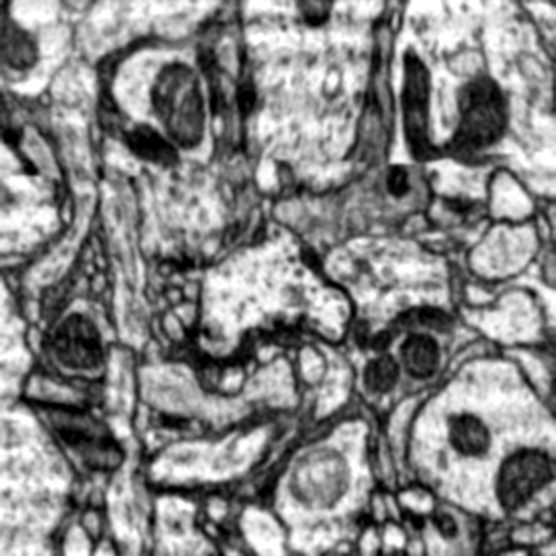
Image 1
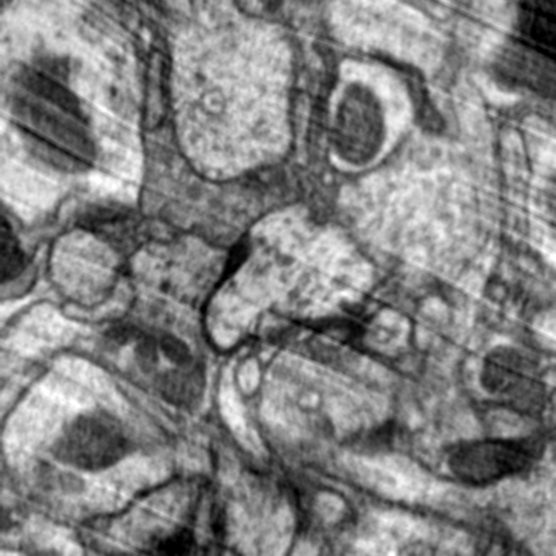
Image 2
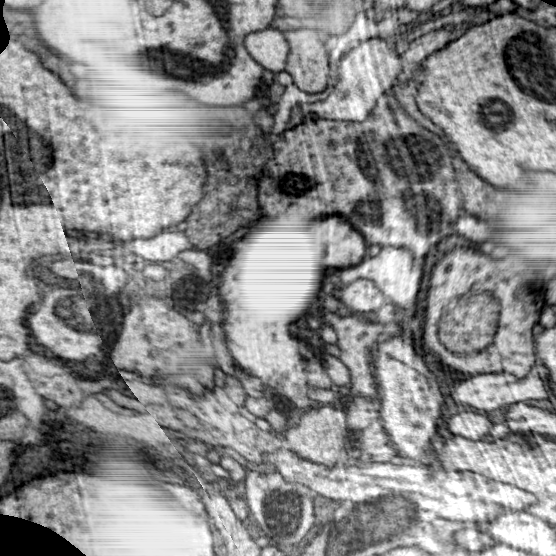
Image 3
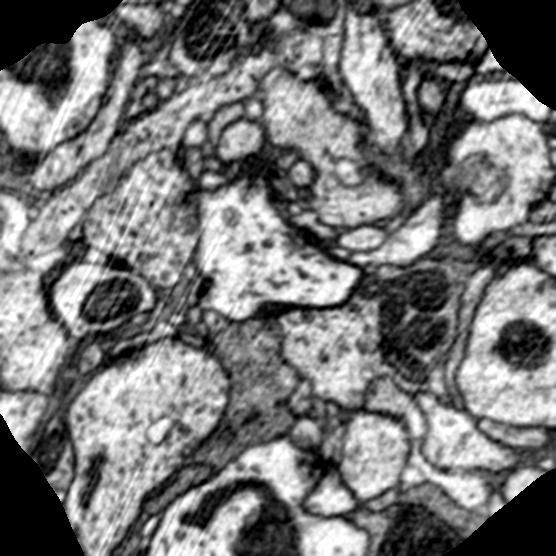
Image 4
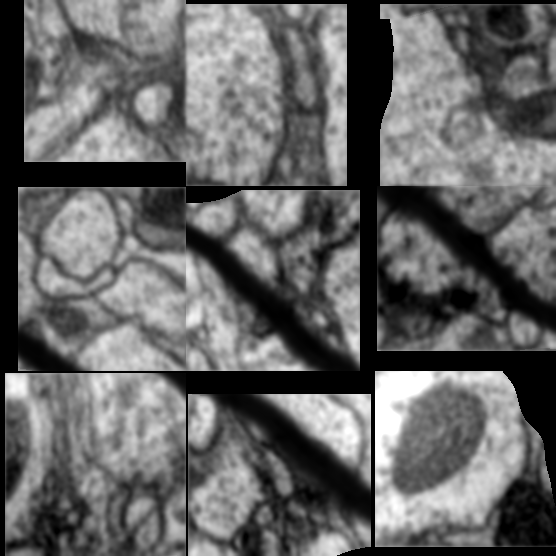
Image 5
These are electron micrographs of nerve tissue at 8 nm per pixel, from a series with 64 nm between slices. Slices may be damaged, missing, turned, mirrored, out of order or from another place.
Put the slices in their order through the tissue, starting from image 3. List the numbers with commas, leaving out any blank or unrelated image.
3, 1, 4, 2, 5

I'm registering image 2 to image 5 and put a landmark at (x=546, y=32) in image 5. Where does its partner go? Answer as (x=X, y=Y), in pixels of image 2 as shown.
(x=466, y=391)

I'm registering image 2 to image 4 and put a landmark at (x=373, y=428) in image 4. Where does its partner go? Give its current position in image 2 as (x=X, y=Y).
(x=98, y=273)

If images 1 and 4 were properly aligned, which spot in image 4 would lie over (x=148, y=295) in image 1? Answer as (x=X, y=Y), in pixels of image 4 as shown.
(x=194, y=135)

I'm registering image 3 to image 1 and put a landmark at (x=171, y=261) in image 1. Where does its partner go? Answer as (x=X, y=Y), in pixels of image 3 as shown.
(x=203, y=377)

